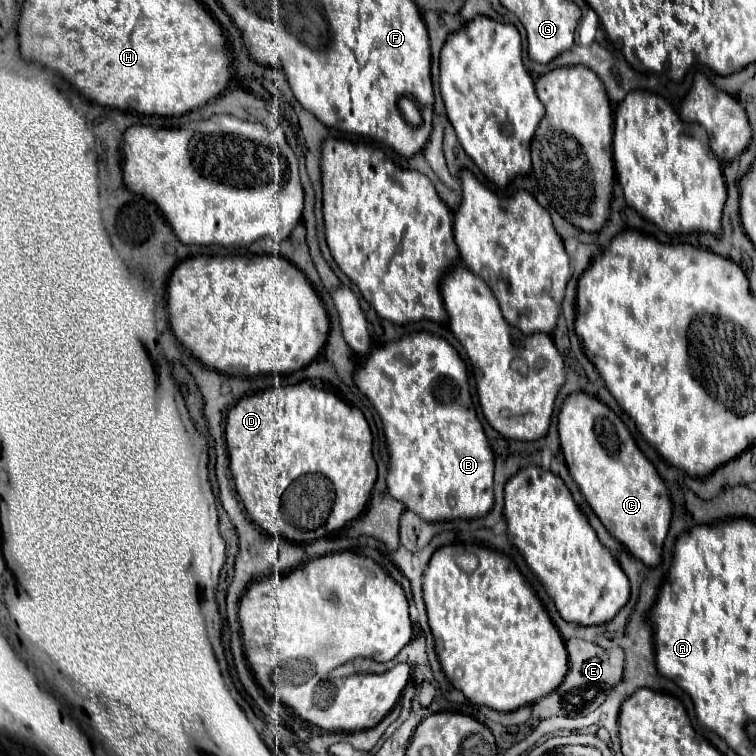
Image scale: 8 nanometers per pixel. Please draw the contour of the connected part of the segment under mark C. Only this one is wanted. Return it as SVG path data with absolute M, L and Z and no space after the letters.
M573 393L565 399L561 413L559 413L559 437L561 437L561 449L567 461L567 467L577 481L581 493L585 495L587 503L595 511L595 515L601 519L603 527L627 547L627 551L643 561L647 567L657 567L661 563L663 543L669 531L671 523L671 497L665 481L653 467L653 463L639 451L635 445L629 429L625 423L599 399L587 395L587 393Z

